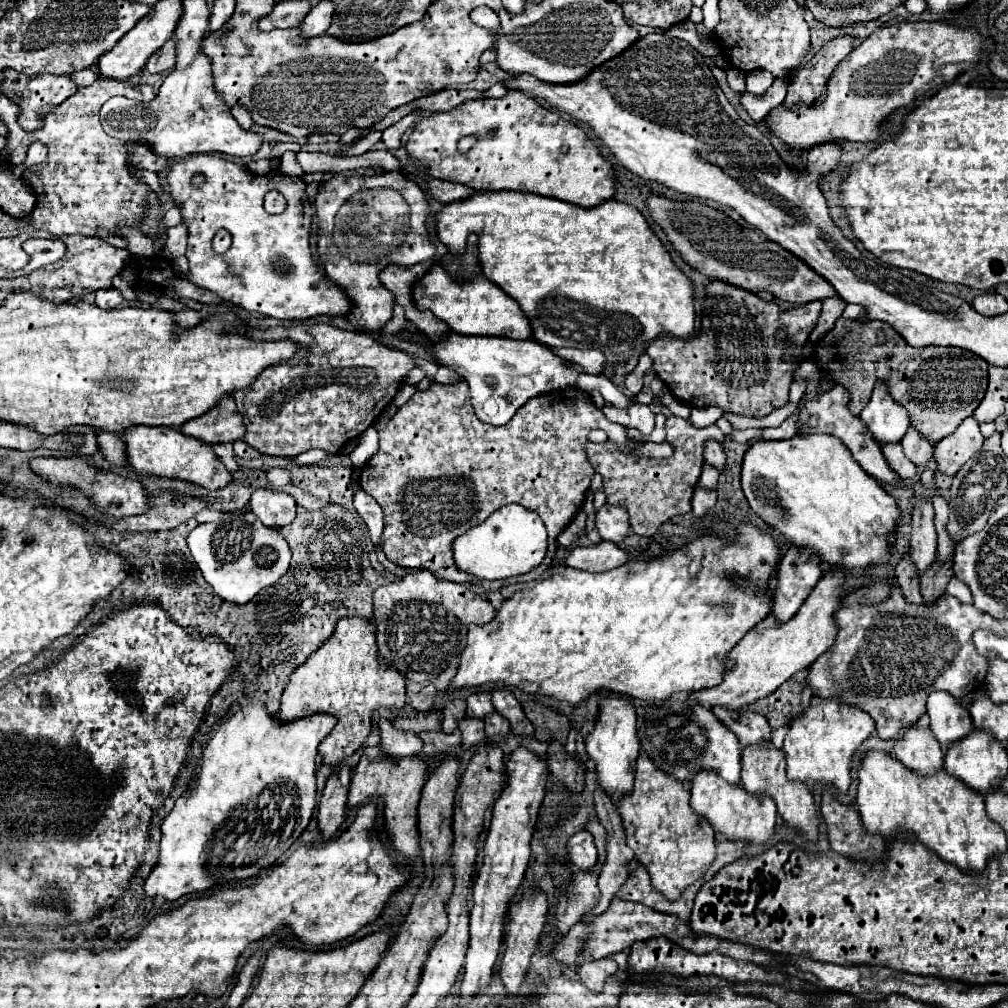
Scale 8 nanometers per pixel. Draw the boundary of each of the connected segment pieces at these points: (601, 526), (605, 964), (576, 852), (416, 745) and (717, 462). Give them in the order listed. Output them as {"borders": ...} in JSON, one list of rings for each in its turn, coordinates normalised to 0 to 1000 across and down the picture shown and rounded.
{"borders":[[[[599,500],[591,508],[591,526],[595,528],[597,536],[617,540],[625,520],[623,520],[623,508],[619,502],[609,502],[609,500]]],[[[607,950],[591,952],[589,956],[577,956],[577,960],[573,962],[573,968],[585,982],[597,982],[601,976],[601,970],[611,966],[611,960],[613,958]]],[[[577,823],[577,825],[571,825],[563,837],[562,837],[562,845],[563,845],[563,853],[573,859],[573,861],[587,861],[593,853],[593,845],[587,837],[587,829]]],[[[377,712],[377,732],[379,732],[379,742],[383,748],[389,752],[403,752],[403,750],[413,750],[419,746],[419,734],[411,726],[401,726],[389,720],[387,714]]],[[[700,437],[700,442],[698,442],[698,456],[702,460],[706,460],[708,464],[716,466],[720,462],[720,450],[718,450],[718,444],[714,438],[710,437]]]]}

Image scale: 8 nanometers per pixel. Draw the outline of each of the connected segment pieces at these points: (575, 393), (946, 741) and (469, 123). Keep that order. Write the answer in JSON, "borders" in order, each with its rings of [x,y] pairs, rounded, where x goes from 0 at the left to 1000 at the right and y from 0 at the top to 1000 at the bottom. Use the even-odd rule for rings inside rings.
{"borders":[[[[429,379],[425,387],[411,389],[411,393],[395,405],[389,415],[377,413],[371,421],[377,431],[377,444],[375,448],[361,460],[357,470],[357,480],[361,488],[365,488],[381,508],[381,530],[379,530],[379,544],[385,556],[399,563],[421,563],[431,567],[446,577],[466,577],[462,567],[452,563],[448,552],[448,538],[466,526],[472,520],[478,520],[488,508],[502,500],[516,500],[524,506],[530,506],[544,526],[544,550],[538,560],[522,571],[516,571],[514,577],[524,577],[534,573],[552,552],[552,534],[556,528],[565,520],[565,516],[577,506],[579,492],[585,484],[585,476],[589,464],[585,462],[579,442],[583,438],[583,429],[589,425],[597,425],[603,431],[603,437],[609,437],[615,444],[625,442],[629,448],[637,448],[637,452],[651,452],[661,454],[665,452],[665,440],[631,440],[621,435],[621,425],[607,421],[601,417],[597,407],[587,399],[585,391],[573,385],[562,385],[554,389],[544,389],[524,397],[510,417],[500,423],[484,423],[478,421],[468,407],[466,393],[462,379],[450,381],[433,381]]],[[[925,687],[919,696],[919,706],[923,710],[923,724],[937,742],[966,724],[960,702],[940,687]]],[[[504,89],[504,93],[494,99],[462,99],[444,111],[421,115],[405,135],[401,147],[405,155],[415,161],[415,167],[419,167],[429,177],[460,183],[468,188],[514,188],[562,198],[563,202],[575,206],[589,206],[601,198],[607,198],[611,192],[611,171],[607,161],[597,155],[595,147],[581,135],[581,131],[556,113],[538,107],[530,97],[516,89]],[[460,135],[474,137],[464,151],[454,149],[454,141]]]]}

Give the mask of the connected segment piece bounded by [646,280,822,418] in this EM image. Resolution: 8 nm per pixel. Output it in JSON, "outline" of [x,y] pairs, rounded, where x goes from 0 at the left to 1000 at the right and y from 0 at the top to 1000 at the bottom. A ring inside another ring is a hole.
{"outline":[[[706,278],[698,286],[694,329],[677,341],[649,337],[641,351],[649,357],[651,373],[681,403],[712,403],[718,409],[756,415],[782,399],[788,367],[796,359],[796,345],[812,319],[813,308],[815,300],[812,298],[776,308],[770,300],[758,300],[746,290]],[[782,343],[788,343],[786,359],[776,355]]]}

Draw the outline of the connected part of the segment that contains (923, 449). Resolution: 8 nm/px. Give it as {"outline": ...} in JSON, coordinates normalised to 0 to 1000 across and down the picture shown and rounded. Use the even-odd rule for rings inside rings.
{"outline":[[[903,425],[903,427],[897,431],[897,435],[895,435],[893,440],[897,442],[899,454],[905,456],[909,462],[919,460],[919,458],[925,456],[925,440],[921,440],[921,438],[917,437],[917,433],[911,431],[911,427]]]}

